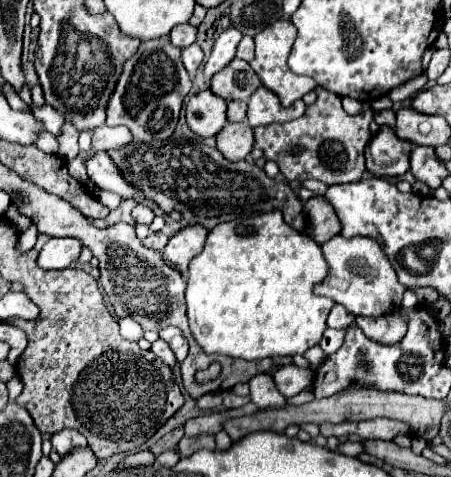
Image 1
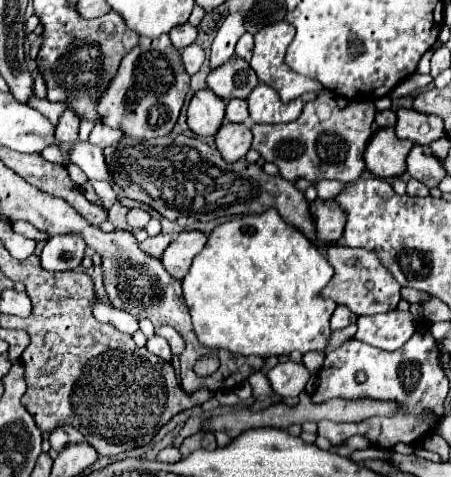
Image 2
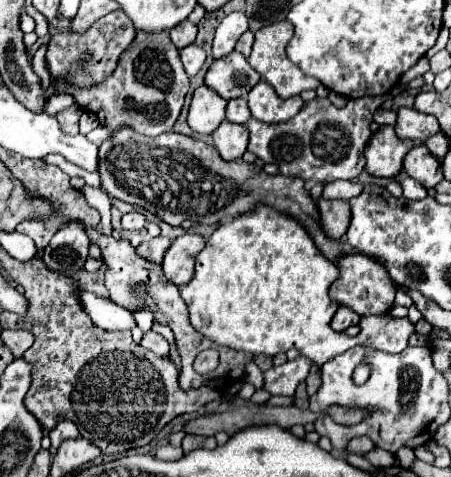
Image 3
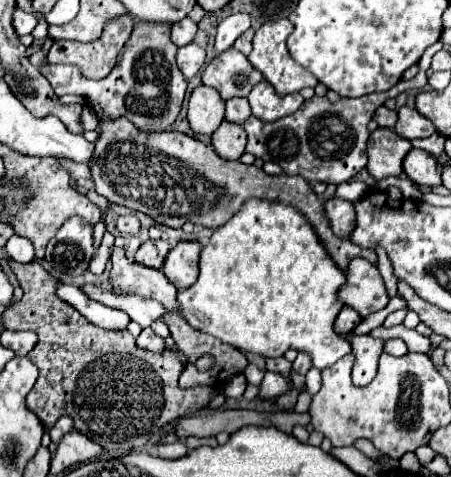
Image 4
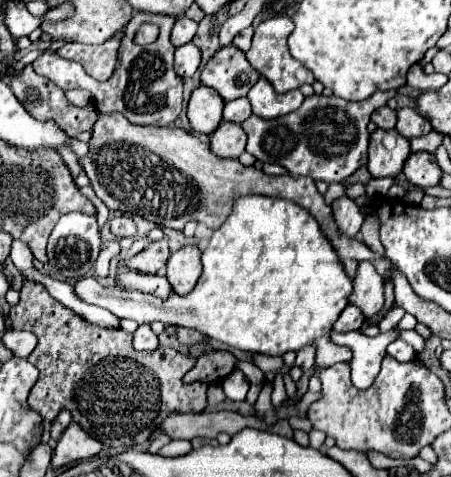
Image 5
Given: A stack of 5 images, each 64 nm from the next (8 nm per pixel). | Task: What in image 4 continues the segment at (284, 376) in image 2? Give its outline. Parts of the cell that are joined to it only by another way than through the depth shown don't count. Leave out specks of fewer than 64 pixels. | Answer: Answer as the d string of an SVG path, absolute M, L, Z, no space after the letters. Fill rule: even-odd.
M298 352L298 358L294 360L292 370L300 372L300 374L306 374L310 368L312 368L312 358L308 354L304 354L304 352ZM266 372L264 380L260 384L260 398L266 400L266 398L272 398L272 396L280 396L288 390L290 390L290 384L288 384L286 378L282 378L276 372Z

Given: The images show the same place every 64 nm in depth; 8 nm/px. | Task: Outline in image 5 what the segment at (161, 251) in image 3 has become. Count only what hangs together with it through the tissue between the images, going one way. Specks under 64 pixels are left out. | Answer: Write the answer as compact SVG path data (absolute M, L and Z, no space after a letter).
M160 240L160 242L150 242L146 250L142 250L140 254L136 254L134 258L130 258L126 262L128 268L132 268L134 272L146 272L146 274L158 274L166 262L168 262L170 250L168 250L168 240Z

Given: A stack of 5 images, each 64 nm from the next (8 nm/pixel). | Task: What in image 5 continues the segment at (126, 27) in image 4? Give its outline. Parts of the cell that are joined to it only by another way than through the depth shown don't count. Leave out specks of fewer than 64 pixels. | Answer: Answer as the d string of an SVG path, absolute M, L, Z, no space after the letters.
M120 34L100 46L86 46L78 42L66 42L62 46L62 56L68 60L76 60L84 66L84 70L96 80L108 80L116 66L116 54L120 46Z

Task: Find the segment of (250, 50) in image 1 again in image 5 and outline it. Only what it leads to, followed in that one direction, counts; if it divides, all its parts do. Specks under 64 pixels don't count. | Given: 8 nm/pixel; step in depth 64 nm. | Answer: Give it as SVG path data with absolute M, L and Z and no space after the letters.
M246 28L244 32L240 32L240 34L232 40L232 44L238 46L242 52L248 52L248 50L250 50L250 42L252 42L252 34L254 34L254 28Z

